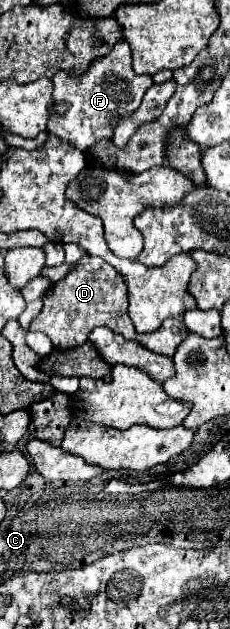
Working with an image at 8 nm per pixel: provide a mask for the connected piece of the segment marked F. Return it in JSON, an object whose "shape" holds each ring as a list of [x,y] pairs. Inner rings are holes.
{"shape":[[[121,40],[113,46],[113,50],[107,56],[95,58],[85,74],[71,76],[71,74],[59,70],[53,76],[53,84],[55,84],[53,100],[57,104],[67,102],[69,108],[65,114],[53,112],[49,116],[47,132],[55,134],[57,138],[61,138],[65,142],[71,142],[79,150],[87,150],[87,148],[95,146],[101,138],[113,136],[113,126],[121,118],[133,114],[139,108],[141,98],[143,98],[145,90],[153,84],[153,80],[151,80],[151,76],[145,76],[145,74],[139,76],[133,72],[129,44],[125,40]]]}

